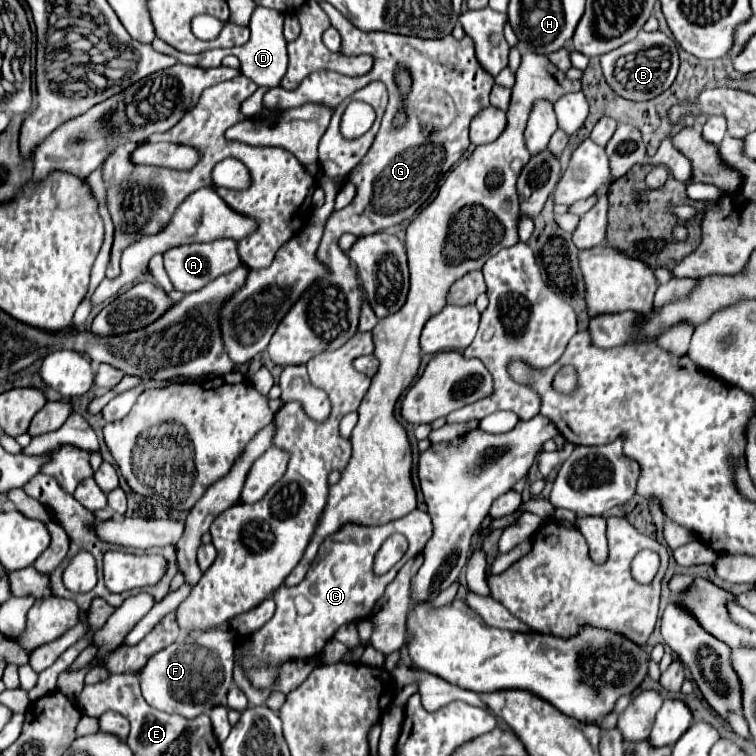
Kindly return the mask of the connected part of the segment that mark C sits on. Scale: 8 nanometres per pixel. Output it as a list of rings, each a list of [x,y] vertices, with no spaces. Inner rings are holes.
[[[414,509],[402,519],[394,519],[386,525],[354,525],[346,523],[342,529],[338,529],[334,535],[324,539],[320,545],[320,551],[310,565],[306,577],[296,587],[278,587],[272,593],[272,599],[276,603],[276,611],[268,623],[264,623],[258,631],[254,631],[250,637],[240,639],[234,649],[234,661],[242,667],[246,673],[246,679],[256,689],[274,689],[278,681],[278,671],[282,663],[294,661],[294,659],[314,659],[320,657],[324,645],[332,639],[334,631],[340,625],[356,623],[370,617],[370,609],[374,609],[374,601],[382,597],[386,591],[386,585],[396,577],[400,567],[418,555],[426,541],[432,537],[432,521],[426,511]],[[394,533],[402,533],[408,539],[408,551],[404,557],[382,577],[376,577],[372,573],[372,561],[378,553],[380,545]],[[304,597],[310,605],[310,613],[300,613],[296,607],[296,601]]]

